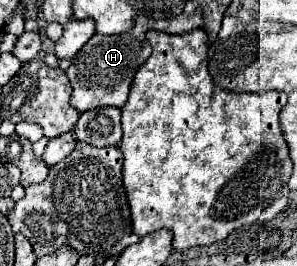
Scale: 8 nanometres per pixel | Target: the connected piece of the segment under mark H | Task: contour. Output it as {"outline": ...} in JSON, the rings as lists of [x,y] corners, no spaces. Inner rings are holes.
{"outline":[[[137,21],[133,29],[127,33],[111,35],[111,37],[95,33],[91,41],[85,43],[85,49],[81,49],[81,53],[77,53],[71,59],[71,65],[67,69],[67,77],[73,85],[73,95],[71,95],[73,107],[77,107],[79,111],[87,111],[103,105],[111,105],[111,107],[125,105],[133,75],[147,59],[145,33],[147,33],[147,25]]]}

